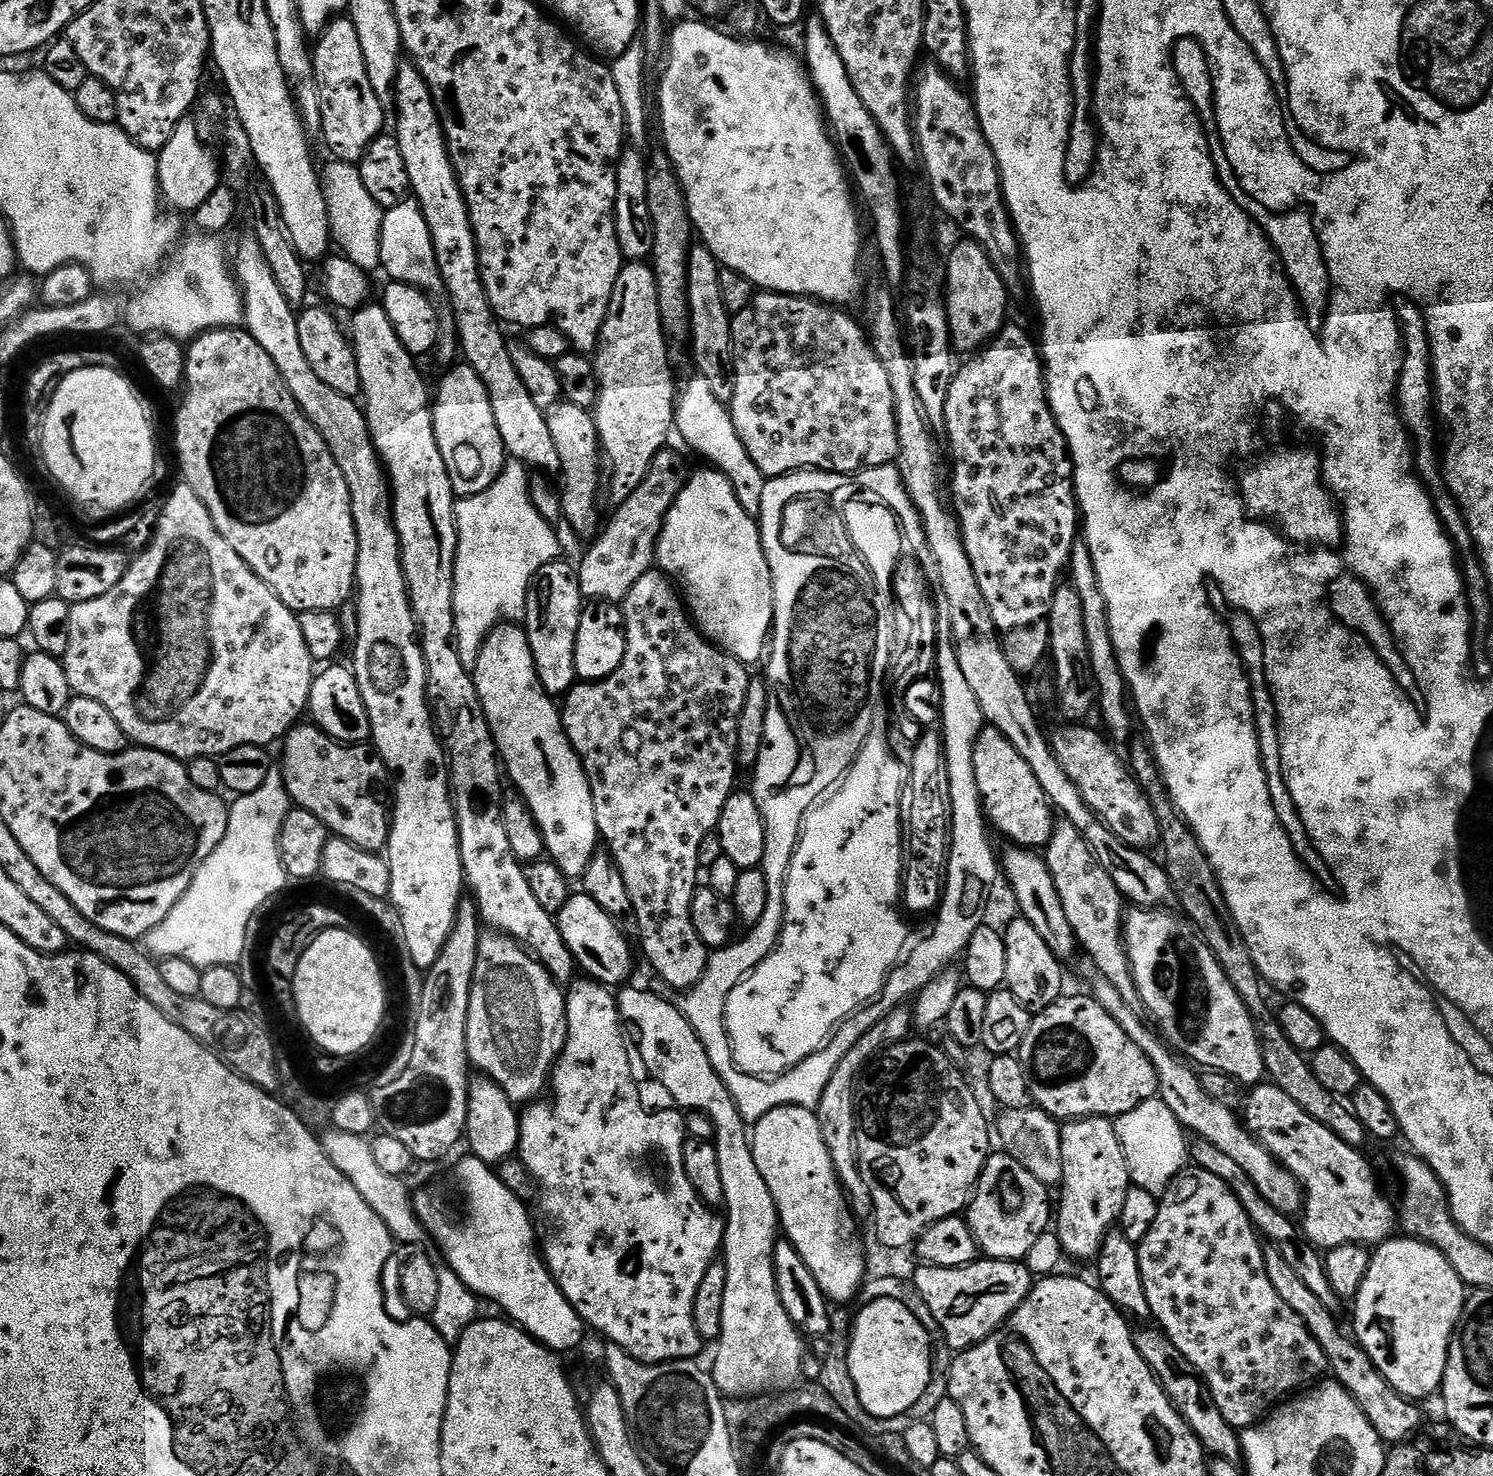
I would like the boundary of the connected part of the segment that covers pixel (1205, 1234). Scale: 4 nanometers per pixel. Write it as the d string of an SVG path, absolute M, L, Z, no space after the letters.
M1195 1166L1185 1167L1184 1171L1178 1173L1175 1180L1169 1184L1168 1191L1163 1193L1158 1218L1154 1218L1154 1226L1150 1226L1150 1234L1142 1238L1136 1253L1138 1270L1142 1270L1142 1286L1146 1286L1146 1302L1150 1302L1151 1319L1155 1321L1161 1332L1167 1334L1170 1342L1174 1342L1174 1346L1178 1346L1178 1350L1182 1350L1182 1354L1186 1354L1186 1358L1190 1358L1193 1366L1200 1371L1201 1378L1208 1383L1208 1389L1214 1398L1214 1406L1218 1406L1222 1418L1226 1418L1226 1422L1230 1422L1232 1428L1243 1430L1259 1424L1281 1401L1291 1397L1297 1390L1319 1381L1328 1372L1328 1359L1322 1346L1318 1346L1318 1342L1312 1337L1302 1318L1298 1318L1298 1314L1294 1314L1294 1310L1290 1310L1290 1306L1282 1302L1278 1290L1274 1290L1274 1282L1270 1282L1266 1274L1261 1237L1248 1221L1246 1210L1242 1210L1235 1194L1229 1192L1222 1181L1214 1178L1214 1174Z

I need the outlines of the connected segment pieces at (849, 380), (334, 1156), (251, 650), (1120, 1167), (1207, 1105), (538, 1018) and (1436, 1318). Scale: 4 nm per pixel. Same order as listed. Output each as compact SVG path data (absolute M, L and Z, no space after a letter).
M764 290L753 295L750 306L746 306L746 310L732 316L732 367L730 369L732 421L738 430L738 438L742 438L742 446L746 446L746 454L754 458L754 466L758 466L758 470L762 470L766 478L787 476L801 470L815 470L821 474L827 472L855 474L863 468L877 468L883 464L893 463L900 455L896 407L892 402L890 380L882 362L876 357L876 352L868 342L865 329L859 323L856 325L844 312L847 311L806 296L786 296L783 292Z
M328 1130L324 1140L322 1136L322 1147L326 1158L334 1162L334 1166L348 1179L350 1186L354 1186L354 1190L358 1190L358 1194L366 1198L366 1206L370 1206L370 1210L374 1210L374 1214L382 1218L382 1222L387 1226L388 1232L397 1245L423 1245L420 1243L426 1240L426 1233L420 1224L420 1219L416 1216L413 1193L411 1191L408 1193L408 1188L404 1185L405 1181L401 1177L386 1174L380 1169L374 1158L372 1142L368 1136Z
M180 482L169 494L148 549L137 560L135 557L129 563L122 582L118 582L114 590L102 594L102 598L71 605L70 642L62 663L66 670L66 682L70 682L73 693L82 698L94 698L94 702L102 702L102 706L110 710L111 716L116 719L118 726L122 726L133 745L161 752L181 762L203 756L219 758L238 746L272 746L275 740L276 743L283 741L289 730L295 728L303 717L300 715L305 715L314 675L314 661L310 650L306 650L306 641L302 639L299 615L286 607L272 593L270 586L266 586L266 582L262 582L262 578L258 578L258 574L254 574L254 570L250 570L250 566L238 558L234 546L230 546L230 542L218 534L206 506L202 506L198 494L194 494L186 482Z
M1107 1115L1088 1116L1085 1120L1069 1120L1060 1128L1062 1183L1059 1185L1060 1205L1054 1208L1054 1231L1062 1242L1065 1257L1076 1260L1095 1261L1100 1255L1100 1247L1106 1234L1113 1231L1122 1214L1122 1202L1130 1187L1130 1177L1126 1166L1126 1154L1122 1142L1118 1142L1115 1123Z
M1097 975L1093 980L1091 995L1106 1010L1106 1014L1110 1014L1110 1018L1114 1018L1114 1022L1118 1022L1122 1030L1126 1030L1134 1046L1138 1046L1138 1050L1142 1050L1150 1058L1158 1074L1158 1098L1163 1104L1170 1106L1170 1114L1178 1118L1180 1127L1189 1133L1196 1132L1192 1134L1210 1142L1212 1146L1218 1146L1218 1150L1223 1150L1234 1162L1238 1162L1238 1166L1242 1166L1242 1170L1250 1174L1254 1186L1258 1186L1266 1202L1283 1212L1299 1213L1302 1208L1302 1189L1290 1169L1285 1168L1276 1155L1245 1128L1243 1119L1233 1109L1214 1102L1214 1098L1210 1098L1210 1094L1202 1090L1200 1076L1192 1073L1193 1069L1151 1027L1148 1029L1140 1021L1141 1013L1126 1006L1126 1002L1122 1002L1122 994L1118 994L1118 990L1114 990L1114 986L1106 982L1106 978Z
M492 930L481 935L478 962L470 990L470 1010L466 1026L468 1058L473 1069L493 1080L513 1102L532 1102L549 1087L552 1069L568 1037L566 992L535 956L516 941Z
M1411 1238L1396 1239L1385 1240L1371 1253L1372 1261L1366 1270L1366 1278L1354 1301L1356 1309L1352 1312L1351 1331L1356 1343L1372 1359L1386 1382L1390 1382L1398 1394L1413 1402L1421 1402L1441 1391L1450 1342L1464 1309L1466 1286L1462 1278L1454 1274L1454 1266L1450 1266L1450 1262L1446 1262L1444 1255L1434 1246Z

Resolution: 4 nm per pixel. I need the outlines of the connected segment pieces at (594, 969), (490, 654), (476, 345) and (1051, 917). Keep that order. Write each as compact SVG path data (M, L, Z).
M583 894L569 896L566 906L555 916L560 927L562 942L576 960L576 967L587 979L595 980L605 986L624 986L629 983L628 975L632 972L632 948L624 937L621 925L594 898Z
M505 622L492 629L484 640L476 659L476 667L471 669L472 681L476 683L478 698L484 707L486 722L492 731L492 741L502 761L503 771L513 780L515 791L528 803L528 809L540 827L544 847L553 864L557 864L570 878L583 877L590 858L598 850L600 831L594 818L594 798L590 782L578 754L572 749L564 732L562 712L554 705L553 697L545 692L538 682L534 666L534 654L530 654L530 642L523 627L516 622Z
M404 62L396 71L394 101L396 100L396 129L394 135L398 142L398 150L402 150L402 159L406 161L406 174L411 195L419 204L426 220L426 226L434 242L434 254L440 271L440 283L443 291L448 291L448 300L452 303L452 320L456 323L456 336L460 339L460 348L464 351L463 359L482 378L486 386L486 394L490 398L490 410L494 410L494 422L498 425L498 434L502 434L504 451L513 460L520 460L529 469L541 468L544 472L559 473L558 449L554 446L554 438L550 438L550 426L545 409L534 406L534 398L530 398L526 386L522 386L522 378L518 378L518 370L514 370L514 362L510 358L509 341L504 341L500 333L501 321L493 312L484 283L480 278L480 253L476 251L476 235L472 233L472 223L468 218L468 205L464 201L464 193L460 189L460 180L452 168L452 159L448 156L448 145L444 142L444 133L440 123L440 114L432 103L432 94L427 84L420 77L416 65Z
M1015 846L1007 849L1009 852L1002 856L1002 876L1008 879L1012 892L1016 895L1016 904L1020 907L1019 915L1032 923L1034 930L1046 938L1046 946L1061 961L1068 962L1075 952L1078 952L1076 935L1066 922L1066 910L1062 910L1062 900L1058 898L1058 892L1053 886L1053 878L1049 874L1048 866L1044 863L1043 855L1027 848Z

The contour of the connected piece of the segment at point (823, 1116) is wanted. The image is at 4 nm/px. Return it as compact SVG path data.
M907 1003L898 1005L894 1010L887 1012L878 1022L874 1022L874 1026L870 1026L870 1030L866 1030L866 1034L862 1034L862 1038L858 1038L858 1042L854 1042L854 1046L850 1046L850 1050L846 1050L842 1062L838 1062L834 1074L830 1074L830 1082L826 1082L826 1086L822 1090L822 1098L814 1109L822 1130L822 1138L826 1142L826 1150L830 1150L830 1158L836 1167L836 1174L840 1178L851 1207L857 1213L859 1213L858 1211L867 1213L871 1209L872 1193L869 1192L866 1182L862 1178L860 1162L856 1158L858 1096L854 1089L857 1087L862 1073L880 1053L890 1046L909 1039L913 1032L912 1010Z

